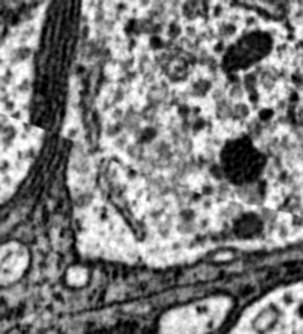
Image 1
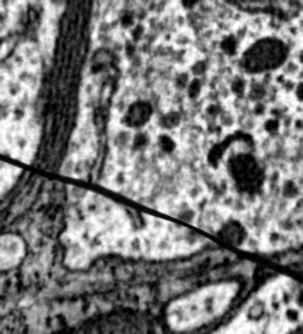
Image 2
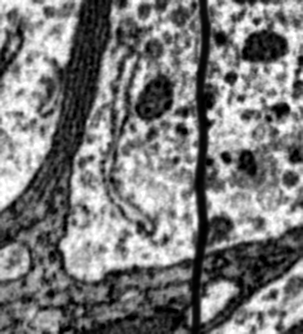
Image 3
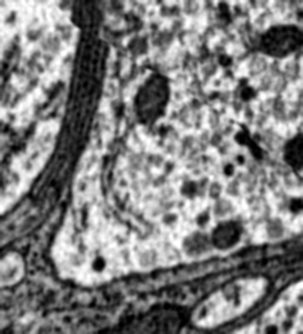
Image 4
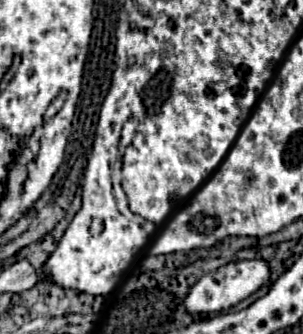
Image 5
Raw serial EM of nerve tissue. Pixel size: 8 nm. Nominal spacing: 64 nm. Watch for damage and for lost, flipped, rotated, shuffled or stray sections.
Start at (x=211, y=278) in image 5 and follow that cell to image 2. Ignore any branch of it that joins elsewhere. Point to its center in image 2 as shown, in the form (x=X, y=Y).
(x=210, y=302)

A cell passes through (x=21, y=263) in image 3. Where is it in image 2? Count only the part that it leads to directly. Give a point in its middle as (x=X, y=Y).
(x=4, y=252)

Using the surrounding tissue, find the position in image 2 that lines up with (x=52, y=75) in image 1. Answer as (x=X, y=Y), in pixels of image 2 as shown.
(x=57, y=86)

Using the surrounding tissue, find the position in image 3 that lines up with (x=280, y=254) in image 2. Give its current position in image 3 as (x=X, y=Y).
(x=273, y=244)

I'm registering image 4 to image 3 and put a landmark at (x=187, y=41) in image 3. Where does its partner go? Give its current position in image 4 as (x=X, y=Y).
(x=170, y=38)

